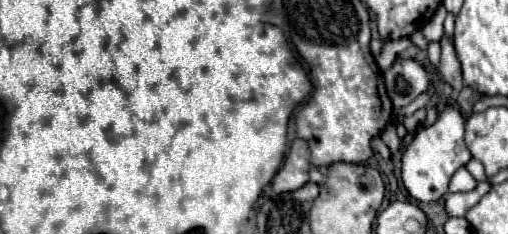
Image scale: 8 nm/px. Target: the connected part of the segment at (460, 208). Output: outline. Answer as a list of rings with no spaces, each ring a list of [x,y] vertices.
[[[478,182],[478,186],[470,192],[456,192],[450,194],[446,200],[446,210],[450,216],[464,216],[486,192],[488,192],[490,184],[488,182]]]

